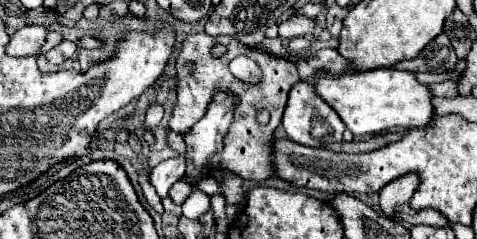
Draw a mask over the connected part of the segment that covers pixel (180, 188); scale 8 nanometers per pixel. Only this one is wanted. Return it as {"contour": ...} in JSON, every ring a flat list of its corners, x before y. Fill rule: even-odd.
{"contour":[[178,181,172,189,170,189,170,197,176,205,182,205,182,201,188,197,188,185,184,181]]}

